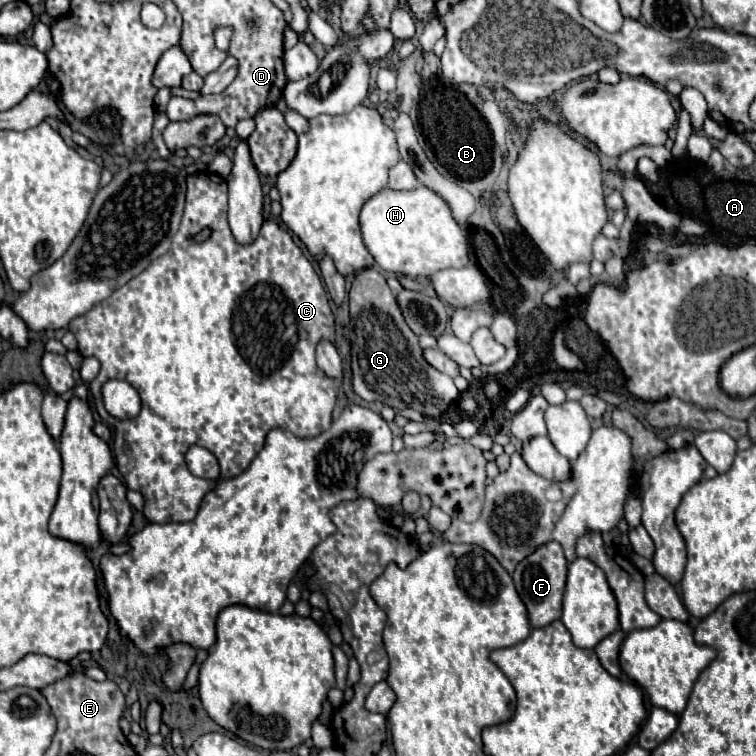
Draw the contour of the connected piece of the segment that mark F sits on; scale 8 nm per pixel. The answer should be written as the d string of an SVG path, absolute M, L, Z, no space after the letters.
M557 542L541 544L533 554L523 558L515 572L513 580L517 586L517 592L527 606L529 622L533 628L541 628L545 624L551 624L553 620L561 618L561 600L565 592L565 580L567 580L567 560L563 556L563 548Z

